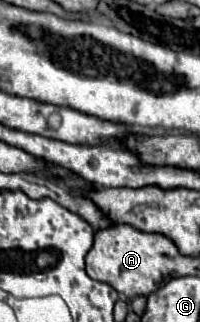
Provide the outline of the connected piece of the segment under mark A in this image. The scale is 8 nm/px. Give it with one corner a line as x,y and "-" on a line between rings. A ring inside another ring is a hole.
112,224
94,234
94,244
92,244
90,252
86,254
86,272
90,278
110,284
118,294
132,300
136,296
148,296
158,286
162,286
168,278
172,278
176,274
176,258
180,258
180,252
170,238
166,238
162,234
142,232
130,224

